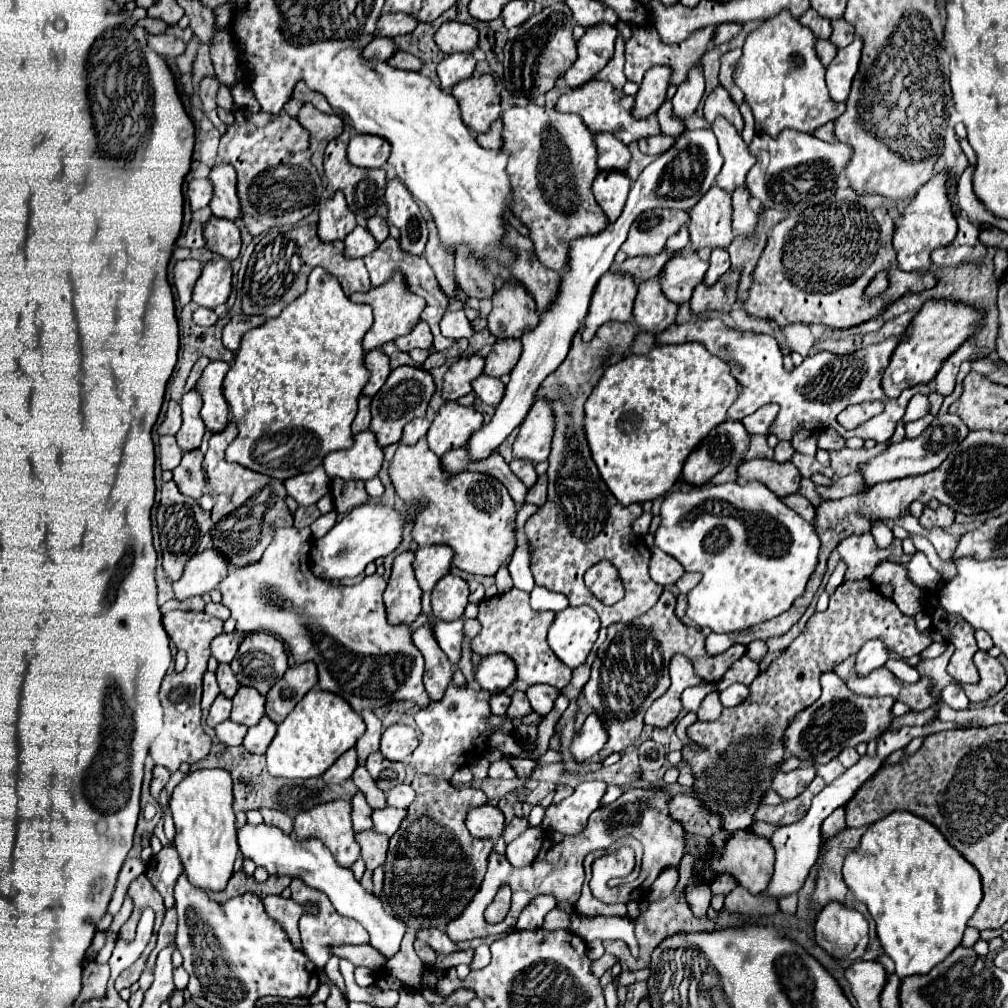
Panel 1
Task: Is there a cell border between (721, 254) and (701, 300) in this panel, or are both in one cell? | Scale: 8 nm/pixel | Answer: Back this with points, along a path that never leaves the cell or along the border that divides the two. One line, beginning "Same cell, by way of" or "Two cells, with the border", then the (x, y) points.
Two cells, with the border (703, 282), (709, 286), (713, 285), (718, 279), (720, 279), (720, 277), (724, 276), (724, 273), (728, 272), (728, 269), (730, 269), (731, 266)

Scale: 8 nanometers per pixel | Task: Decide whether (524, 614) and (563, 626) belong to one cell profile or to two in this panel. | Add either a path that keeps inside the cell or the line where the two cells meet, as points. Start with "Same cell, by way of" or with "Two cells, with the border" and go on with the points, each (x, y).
Two cells, with the border (555, 612), (555, 621), (552, 621), (547, 632), (548, 645), (556, 654), (556, 657), (573, 670)

